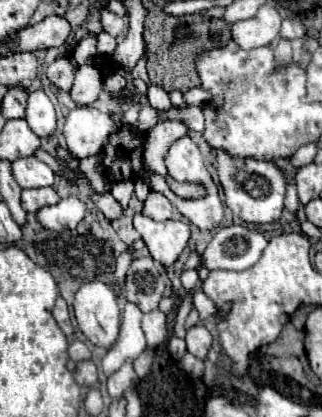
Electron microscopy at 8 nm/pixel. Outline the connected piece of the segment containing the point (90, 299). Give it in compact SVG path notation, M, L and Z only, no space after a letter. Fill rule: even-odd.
M104 282L84 284L74 298L74 316L82 334L96 346L112 348L118 338L120 310L112 288Z

